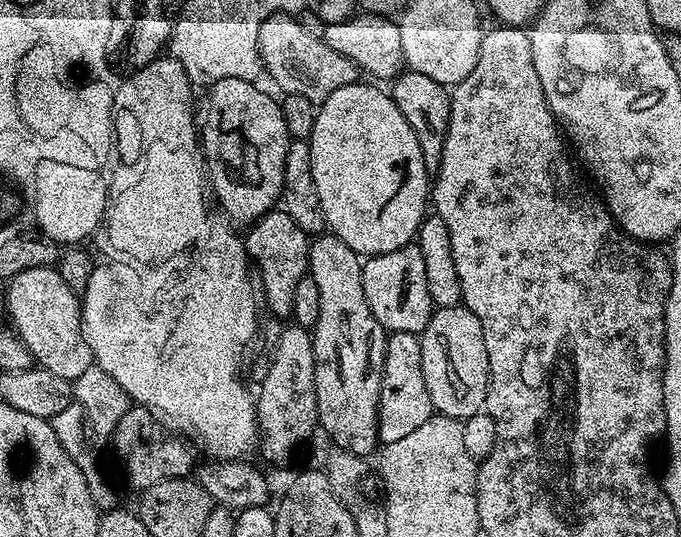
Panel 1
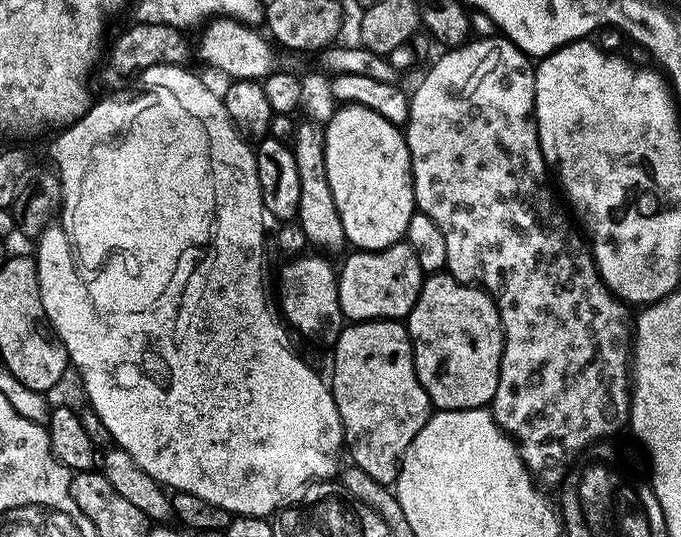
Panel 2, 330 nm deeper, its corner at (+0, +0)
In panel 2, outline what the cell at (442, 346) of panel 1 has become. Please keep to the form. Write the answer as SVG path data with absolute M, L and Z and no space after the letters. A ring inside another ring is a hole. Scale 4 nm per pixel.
M447 274L429 275L420 287L412 312L406 317L406 327L408 336L412 339L412 361L418 382L422 382L433 409L488 408L491 405L498 390L504 327L495 299L489 293L479 286L463 284Z

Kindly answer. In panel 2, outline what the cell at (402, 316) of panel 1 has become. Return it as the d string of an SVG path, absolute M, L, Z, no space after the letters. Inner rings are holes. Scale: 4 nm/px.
M407 242L391 244L379 252L356 250L353 256L343 257L344 265L338 268L340 305L349 321L399 320L412 312L414 302L425 282L426 273L418 266L418 258Z

